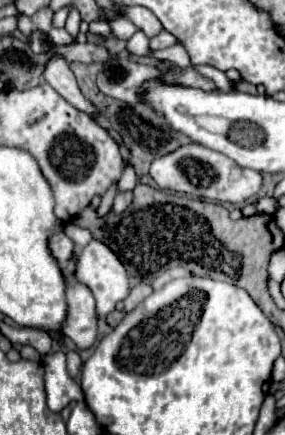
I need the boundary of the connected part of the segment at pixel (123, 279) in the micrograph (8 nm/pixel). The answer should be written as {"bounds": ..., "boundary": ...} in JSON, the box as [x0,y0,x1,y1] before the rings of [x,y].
{"bounds":[76,240,130,318],"boundary":[[[96,240],[80,252],[76,280],[92,290],[100,318],[110,314],[130,292],[124,264],[116,258],[116,254],[112,254],[112,250],[108,250],[108,246],[104,246],[104,242]]]}

